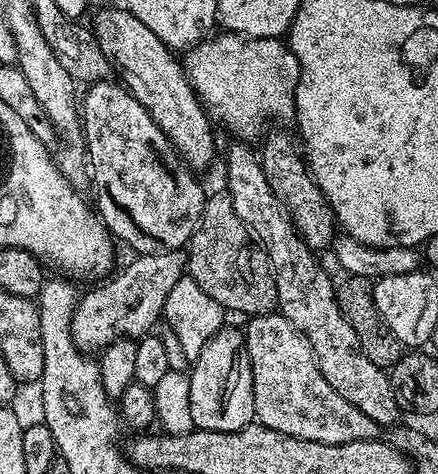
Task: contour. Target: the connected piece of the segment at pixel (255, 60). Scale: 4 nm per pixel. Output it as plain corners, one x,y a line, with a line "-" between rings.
228,31
218,32
210,35
198,45
184,54
183,68
191,87
196,91
197,97
205,107
205,113
210,122
222,125
234,133
234,138
249,139
257,133
257,128
264,123
268,117
274,117
274,122
292,122
295,117
293,107
293,95
297,87
299,70
295,55
290,53
289,46
284,40
276,37
259,39
258,37
241,37
237,33

